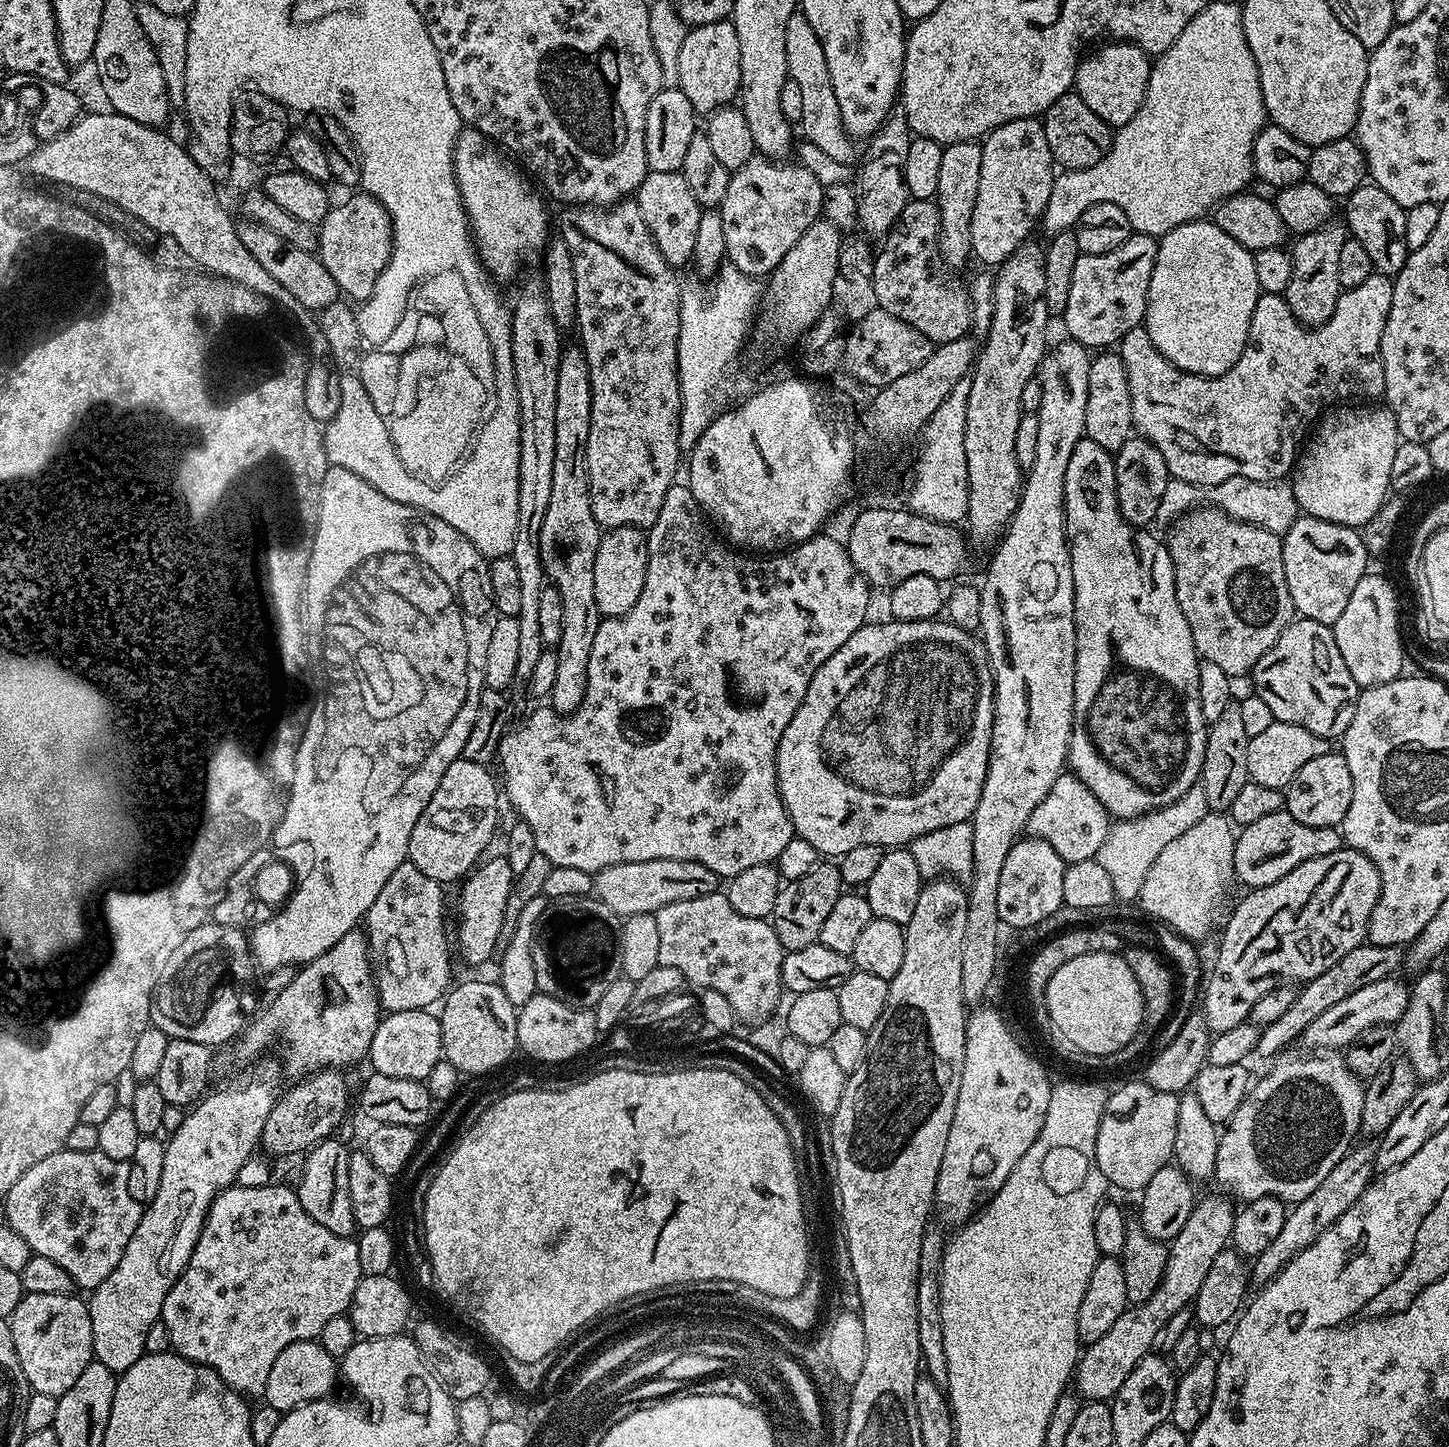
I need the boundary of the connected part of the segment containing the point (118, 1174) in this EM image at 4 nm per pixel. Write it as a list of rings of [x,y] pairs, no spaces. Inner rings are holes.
[[[98,1150],[55,1152],[30,1166],[8,1191],[2,1204],[6,1222],[26,1240],[26,1246],[30,1246],[35,1255],[62,1266],[77,1289],[95,1290],[102,1282],[106,1282],[106,1278],[110,1278],[110,1274],[114,1274],[118,1262],[122,1262],[122,1256],[126,1254],[126,1246],[130,1246],[130,1238],[134,1238],[134,1230],[138,1230],[142,1206],[134,1202],[130,1194],[128,1170],[129,1165],[125,1161],[106,1158]]]

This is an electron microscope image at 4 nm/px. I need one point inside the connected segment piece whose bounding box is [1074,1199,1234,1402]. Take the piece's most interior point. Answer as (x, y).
(1103, 1367)

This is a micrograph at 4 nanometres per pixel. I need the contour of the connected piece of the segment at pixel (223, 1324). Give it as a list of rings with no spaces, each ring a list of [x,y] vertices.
[[[233,1186],[212,1201],[188,1265],[166,1294],[159,1318],[159,1323],[166,1326],[168,1343],[175,1355],[191,1364],[213,1368],[225,1389],[245,1397],[263,1397],[270,1369],[286,1346],[316,1340],[330,1318],[347,1313],[361,1277],[357,1241],[335,1236],[318,1226],[302,1210],[302,1202],[291,1187],[272,1187]]]

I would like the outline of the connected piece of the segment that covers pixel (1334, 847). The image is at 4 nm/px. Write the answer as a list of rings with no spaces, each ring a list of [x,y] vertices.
[[[1281,810],[1266,814],[1266,818],[1258,818],[1258,822],[1253,824],[1243,825],[1235,837],[1235,847],[1235,879],[1244,883],[1245,889],[1251,890],[1278,882],[1302,862],[1340,851],[1342,836],[1336,828],[1311,828],[1295,820],[1287,810]]]

